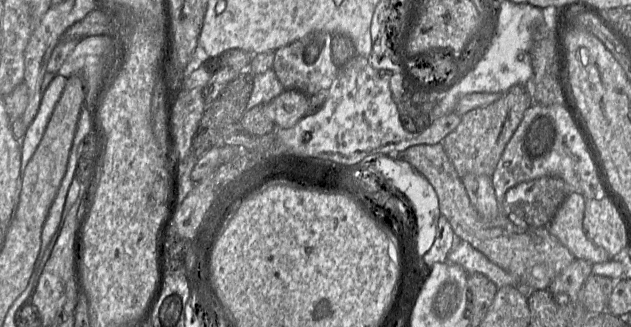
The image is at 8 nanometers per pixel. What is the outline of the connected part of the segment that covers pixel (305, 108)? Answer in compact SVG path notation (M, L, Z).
M285 90L271 101L271 114L277 128L291 128L309 113L309 95Z

